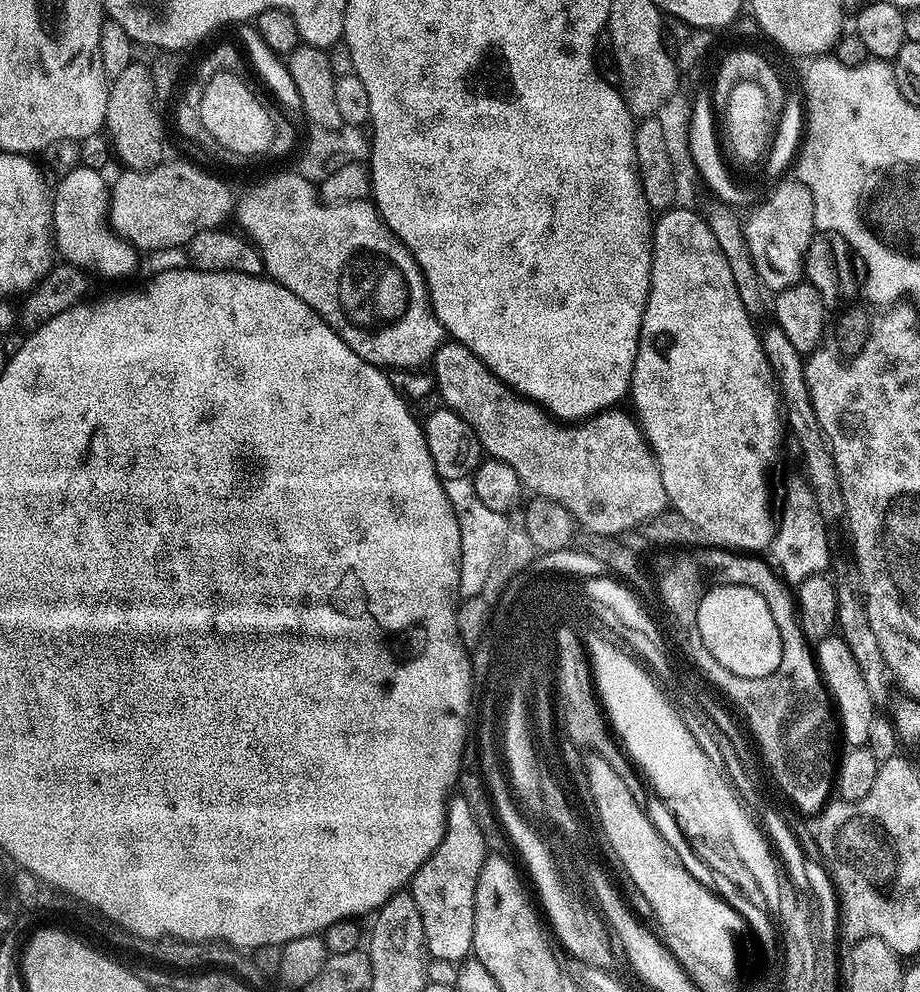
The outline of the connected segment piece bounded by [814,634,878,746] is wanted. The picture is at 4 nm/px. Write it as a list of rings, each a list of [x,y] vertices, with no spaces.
[[[833,634],[815,641],[814,655],[820,668],[820,676],[824,679],[824,686],[838,713],[838,728],[842,733],[843,743],[845,740],[845,745],[848,746],[867,745],[870,738],[870,722],[878,715],[878,708],[870,690],[866,688],[864,671],[858,666],[851,646],[844,641],[842,635]]]

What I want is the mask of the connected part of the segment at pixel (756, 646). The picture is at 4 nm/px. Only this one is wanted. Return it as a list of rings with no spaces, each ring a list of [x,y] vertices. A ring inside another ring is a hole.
[[[737,584],[709,587],[701,595],[694,613],[695,635],[704,643],[706,650],[714,654],[717,662],[730,670],[730,674],[762,678],[778,670],[778,662],[782,662],[782,638],[778,634],[774,614],[770,614],[770,606],[766,606],[766,598],[762,598],[758,590]]]

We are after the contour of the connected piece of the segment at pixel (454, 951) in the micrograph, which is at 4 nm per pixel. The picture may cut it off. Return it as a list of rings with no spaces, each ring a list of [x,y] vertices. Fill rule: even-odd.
[[[453,795],[448,802],[442,842],[438,842],[434,854],[422,862],[410,881],[412,897],[418,902],[418,914],[422,914],[424,947],[433,961],[460,962],[472,952],[476,887],[478,874],[482,874],[484,860],[490,854],[487,842],[468,803],[460,795]]]

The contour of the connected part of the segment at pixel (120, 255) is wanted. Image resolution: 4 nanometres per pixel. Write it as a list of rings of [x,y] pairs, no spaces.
[[[83,166],[70,170],[70,174],[59,177],[55,181],[52,192],[52,235],[54,237],[54,248],[62,255],[63,263],[73,264],[80,268],[85,274],[93,277],[101,276],[104,280],[120,280],[128,276],[136,268],[137,249],[133,248],[127,240],[123,240],[119,234],[112,229],[110,219],[110,184],[104,181],[104,172],[95,172]]]

